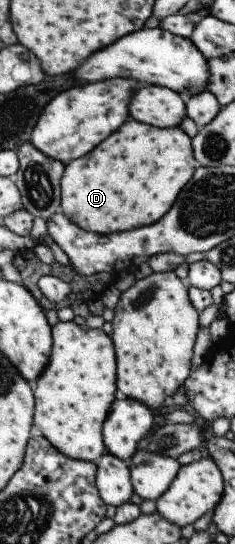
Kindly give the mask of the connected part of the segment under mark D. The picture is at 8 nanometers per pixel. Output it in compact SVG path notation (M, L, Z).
M128 119L108 139L94 147L88 157L73 159L59 179L60 213L81 230L100 235L123 232L155 224L176 201L180 189L199 166L191 150L191 139L179 128L157 128Z

